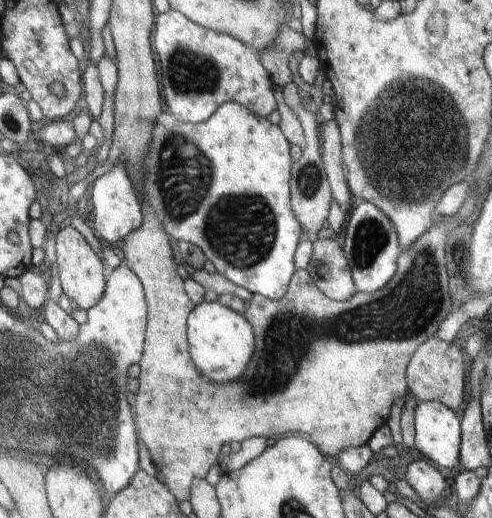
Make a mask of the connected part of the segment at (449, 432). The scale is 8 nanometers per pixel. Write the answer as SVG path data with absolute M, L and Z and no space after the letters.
M418 401L415 409L415 444L424 457L448 467L460 469L461 418L443 403Z

